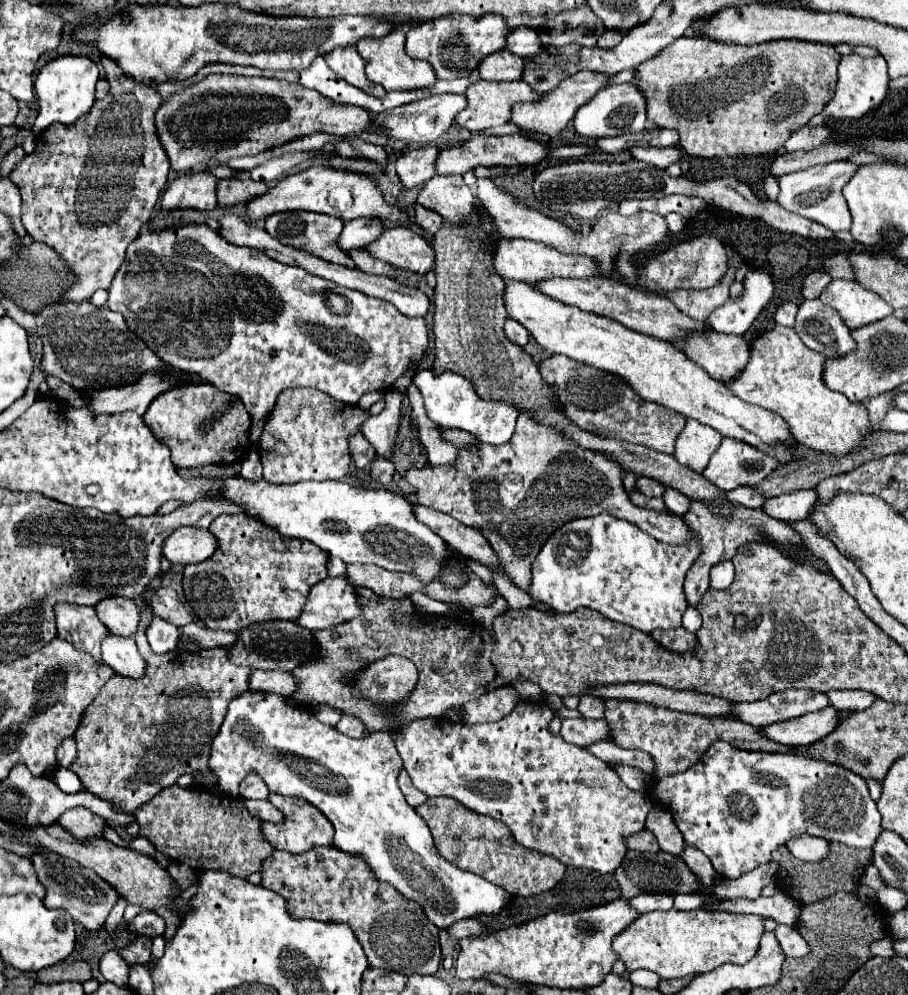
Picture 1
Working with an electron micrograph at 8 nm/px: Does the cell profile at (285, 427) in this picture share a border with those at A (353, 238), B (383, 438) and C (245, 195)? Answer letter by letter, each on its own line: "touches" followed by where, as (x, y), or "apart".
A: apart
B: touches (360, 422)
C: apart

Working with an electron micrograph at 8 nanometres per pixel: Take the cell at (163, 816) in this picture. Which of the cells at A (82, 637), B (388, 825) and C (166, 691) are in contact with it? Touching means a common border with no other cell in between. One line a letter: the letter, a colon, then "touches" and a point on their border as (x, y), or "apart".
A: apart
B: touches (228, 794)
C: touches (153, 797)

